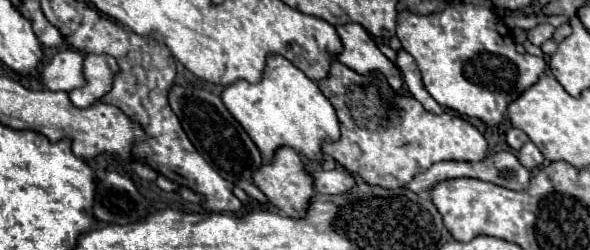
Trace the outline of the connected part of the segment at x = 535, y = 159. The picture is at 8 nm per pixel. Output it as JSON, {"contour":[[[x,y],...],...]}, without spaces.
{"contour":[[[528,141],[520,151],[518,151],[518,159],[520,159],[520,163],[526,167],[526,169],[536,169],[538,165],[542,165],[542,161],[544,161],[544,155],[542,155],[542,151],[532,143],[532,141]]]}

